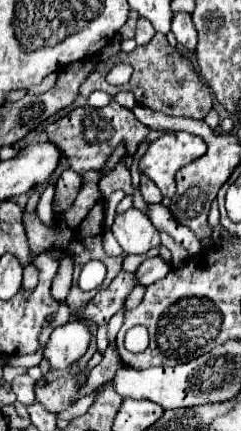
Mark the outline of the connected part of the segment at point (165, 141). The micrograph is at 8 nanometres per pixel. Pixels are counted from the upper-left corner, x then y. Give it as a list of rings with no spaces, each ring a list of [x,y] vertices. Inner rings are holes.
[[[189,132],[165,134],[151,142],[139,160],[139,172],[157,184],[163,196],[171,198],[175,192],[175,174],[189,162],[207,152],[203,138]]]

